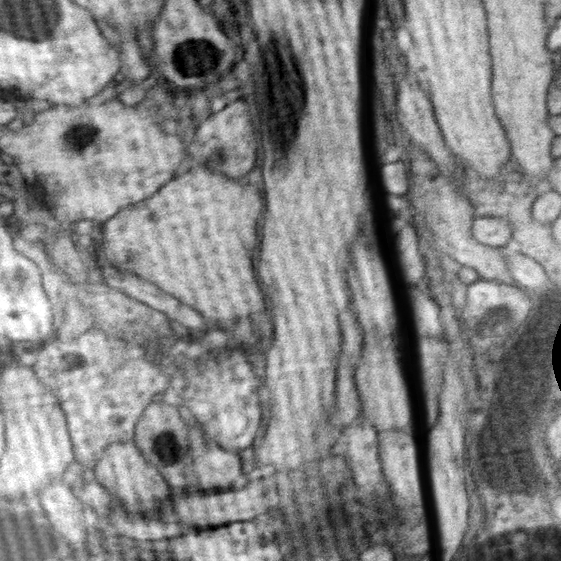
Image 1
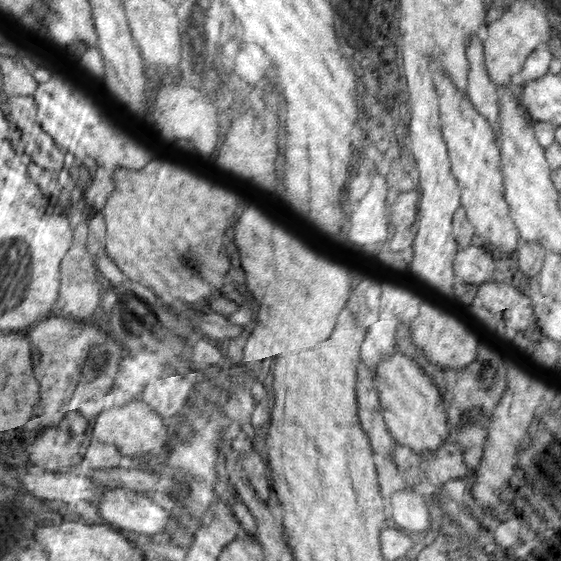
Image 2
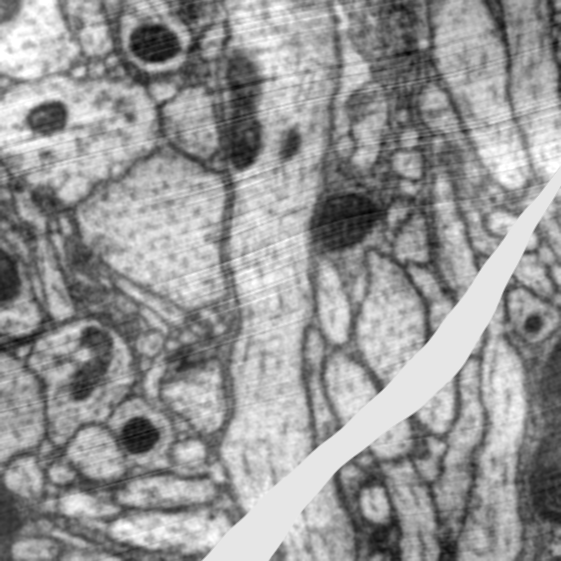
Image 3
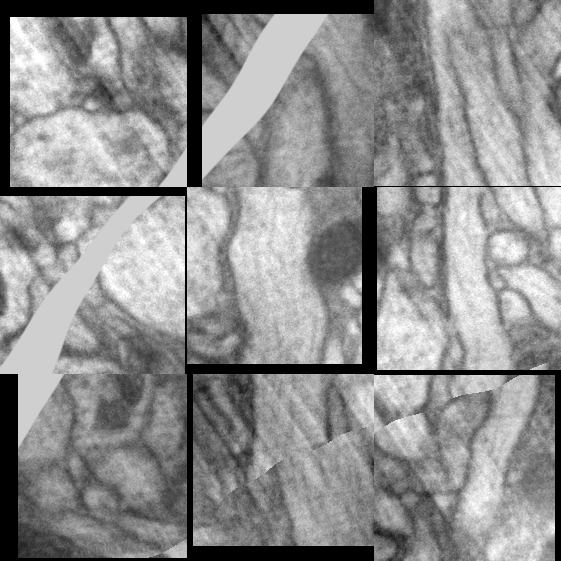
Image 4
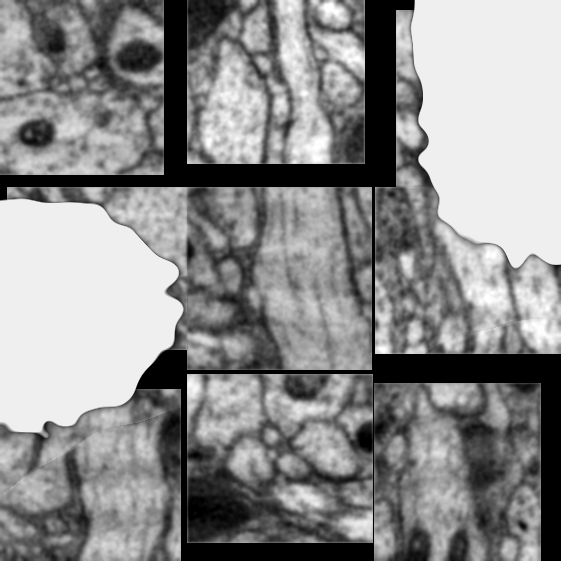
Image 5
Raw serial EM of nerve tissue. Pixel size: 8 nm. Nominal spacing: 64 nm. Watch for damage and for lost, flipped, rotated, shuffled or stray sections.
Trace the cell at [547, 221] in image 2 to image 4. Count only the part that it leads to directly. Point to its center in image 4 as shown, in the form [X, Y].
[553, 172]

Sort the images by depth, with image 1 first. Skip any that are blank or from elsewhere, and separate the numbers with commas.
1, 3, 5, 4, 2

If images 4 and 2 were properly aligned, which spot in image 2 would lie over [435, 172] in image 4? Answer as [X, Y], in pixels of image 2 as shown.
[411, 190]

